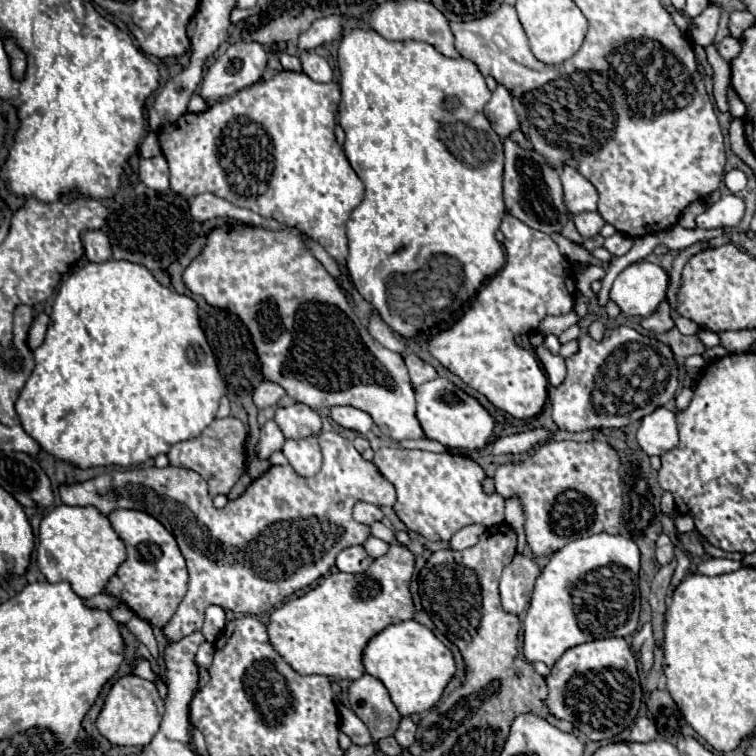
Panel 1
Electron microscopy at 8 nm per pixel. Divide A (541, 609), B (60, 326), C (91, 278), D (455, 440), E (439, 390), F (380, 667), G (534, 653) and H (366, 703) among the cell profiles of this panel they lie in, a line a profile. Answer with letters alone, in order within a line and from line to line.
A G
B C
D E
F
H

